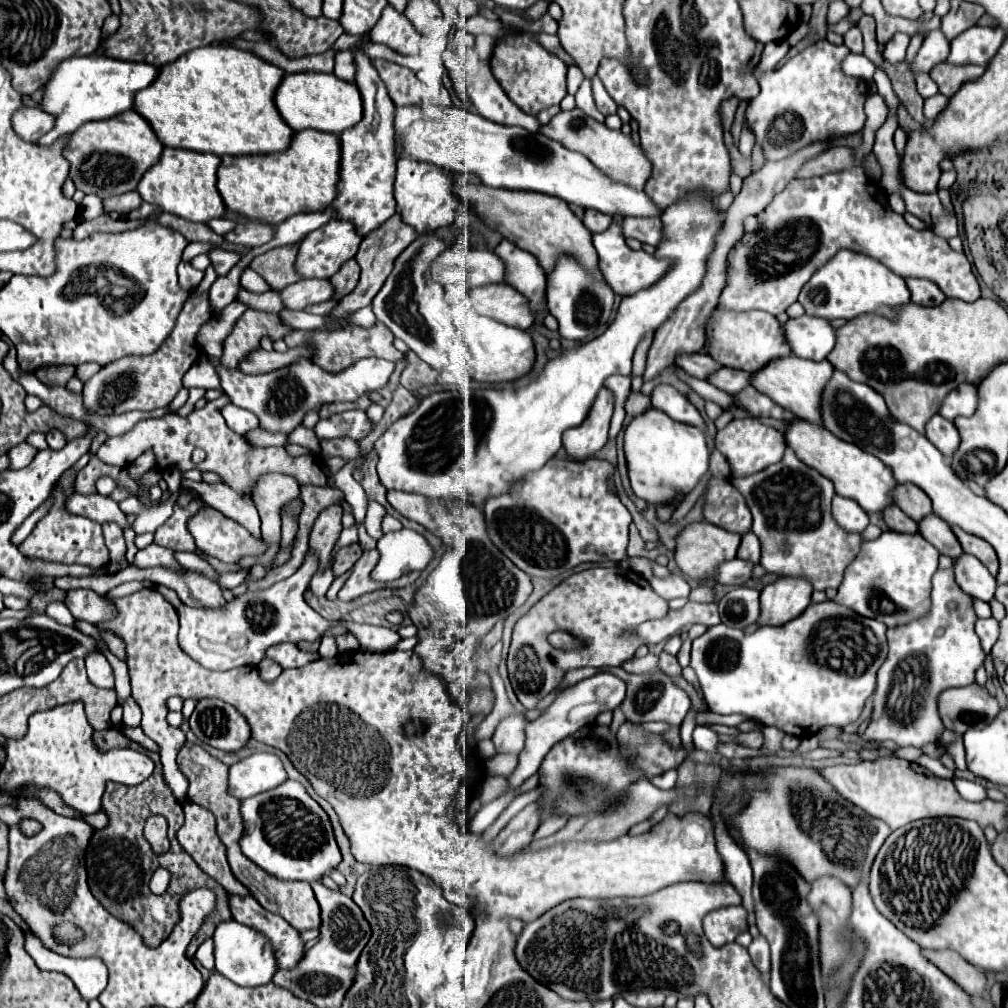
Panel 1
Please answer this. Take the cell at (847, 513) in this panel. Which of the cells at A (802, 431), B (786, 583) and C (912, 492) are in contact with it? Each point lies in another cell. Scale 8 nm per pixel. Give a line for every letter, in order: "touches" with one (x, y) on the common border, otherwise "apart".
A: touches (853, 500)
B: apart
C: apart

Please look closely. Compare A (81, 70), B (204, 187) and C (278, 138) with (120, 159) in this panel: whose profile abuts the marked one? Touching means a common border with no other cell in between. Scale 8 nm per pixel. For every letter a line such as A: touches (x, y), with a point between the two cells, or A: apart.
A: touches (101, 119)
B: touches (148, 168)
C: touches (150, 125)

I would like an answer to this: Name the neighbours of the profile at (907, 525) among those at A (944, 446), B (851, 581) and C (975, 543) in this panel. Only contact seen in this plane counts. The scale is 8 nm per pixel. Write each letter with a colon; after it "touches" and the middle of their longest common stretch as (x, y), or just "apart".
A: apart
B: touches (902, 532)
C: apart

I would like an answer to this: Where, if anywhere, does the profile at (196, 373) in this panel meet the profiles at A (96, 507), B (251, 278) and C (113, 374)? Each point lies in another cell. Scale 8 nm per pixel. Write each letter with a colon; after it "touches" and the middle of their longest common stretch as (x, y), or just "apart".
A: apart
B: apart
C: touches (189, 368)

